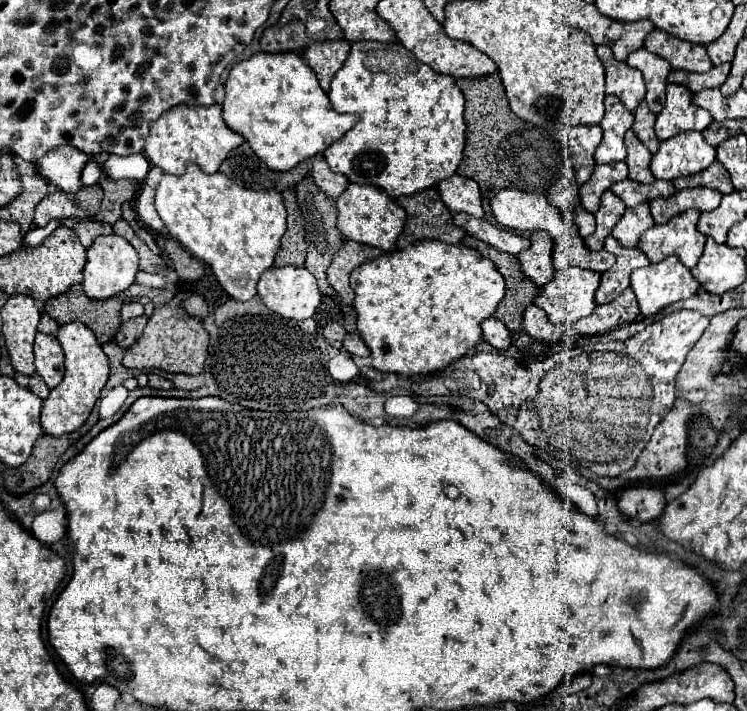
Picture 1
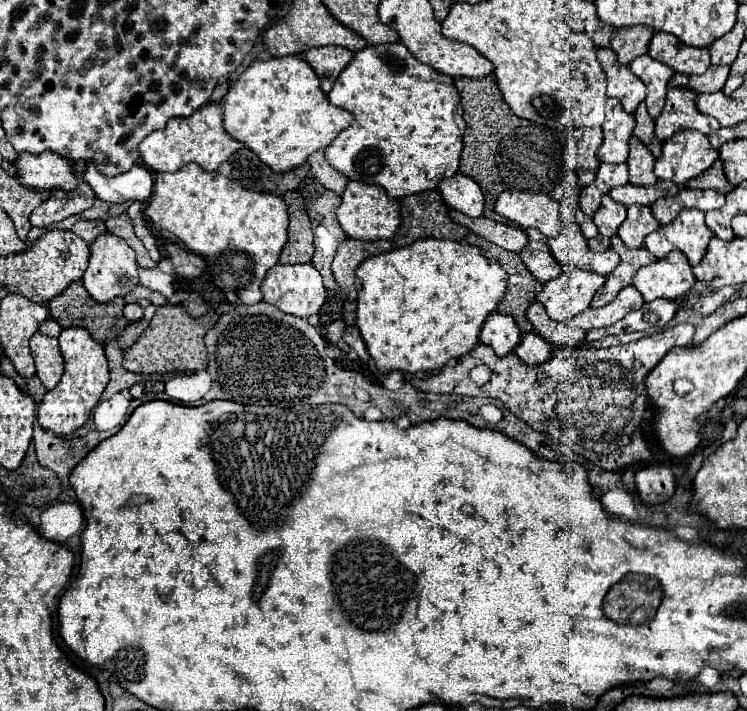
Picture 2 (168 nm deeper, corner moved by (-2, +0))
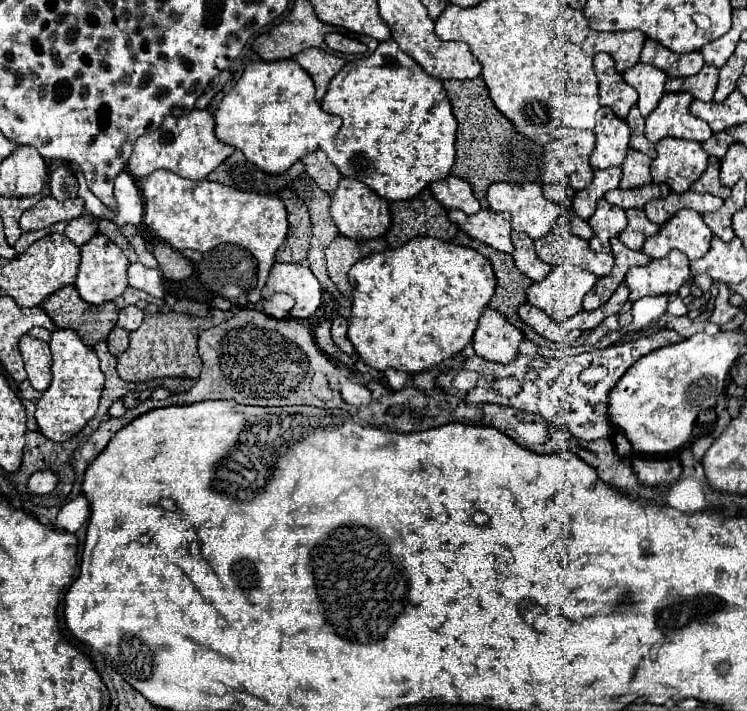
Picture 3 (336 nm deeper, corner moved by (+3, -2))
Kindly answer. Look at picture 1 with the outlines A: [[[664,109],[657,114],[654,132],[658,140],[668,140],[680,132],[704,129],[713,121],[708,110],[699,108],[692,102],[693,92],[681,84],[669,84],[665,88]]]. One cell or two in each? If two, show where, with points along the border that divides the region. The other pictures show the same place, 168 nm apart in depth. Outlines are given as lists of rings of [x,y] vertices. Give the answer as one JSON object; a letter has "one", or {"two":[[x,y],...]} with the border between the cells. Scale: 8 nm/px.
{"A":"one"}

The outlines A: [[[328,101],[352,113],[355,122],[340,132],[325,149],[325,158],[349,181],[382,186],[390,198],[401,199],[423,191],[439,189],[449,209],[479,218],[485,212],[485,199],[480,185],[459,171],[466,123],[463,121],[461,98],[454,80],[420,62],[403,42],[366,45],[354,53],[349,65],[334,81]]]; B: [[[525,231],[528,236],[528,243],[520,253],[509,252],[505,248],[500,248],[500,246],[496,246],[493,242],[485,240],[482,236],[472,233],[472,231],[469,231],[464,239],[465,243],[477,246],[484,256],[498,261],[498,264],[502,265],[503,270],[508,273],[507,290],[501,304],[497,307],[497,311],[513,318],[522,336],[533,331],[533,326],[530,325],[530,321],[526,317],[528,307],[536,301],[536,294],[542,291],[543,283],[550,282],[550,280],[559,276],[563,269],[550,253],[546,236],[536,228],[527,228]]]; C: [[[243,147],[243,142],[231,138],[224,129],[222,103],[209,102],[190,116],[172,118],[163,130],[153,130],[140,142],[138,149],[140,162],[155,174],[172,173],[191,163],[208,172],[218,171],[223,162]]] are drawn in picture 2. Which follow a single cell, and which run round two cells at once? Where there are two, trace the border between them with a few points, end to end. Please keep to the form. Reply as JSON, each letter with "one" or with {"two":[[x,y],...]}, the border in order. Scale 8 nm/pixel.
{"A":{"two":[[459,171],[450,177],[443,178],[436,185],[437,188]]},"B":{"two":[[519,253],[521,262],[542,283]]},"C":"one"}

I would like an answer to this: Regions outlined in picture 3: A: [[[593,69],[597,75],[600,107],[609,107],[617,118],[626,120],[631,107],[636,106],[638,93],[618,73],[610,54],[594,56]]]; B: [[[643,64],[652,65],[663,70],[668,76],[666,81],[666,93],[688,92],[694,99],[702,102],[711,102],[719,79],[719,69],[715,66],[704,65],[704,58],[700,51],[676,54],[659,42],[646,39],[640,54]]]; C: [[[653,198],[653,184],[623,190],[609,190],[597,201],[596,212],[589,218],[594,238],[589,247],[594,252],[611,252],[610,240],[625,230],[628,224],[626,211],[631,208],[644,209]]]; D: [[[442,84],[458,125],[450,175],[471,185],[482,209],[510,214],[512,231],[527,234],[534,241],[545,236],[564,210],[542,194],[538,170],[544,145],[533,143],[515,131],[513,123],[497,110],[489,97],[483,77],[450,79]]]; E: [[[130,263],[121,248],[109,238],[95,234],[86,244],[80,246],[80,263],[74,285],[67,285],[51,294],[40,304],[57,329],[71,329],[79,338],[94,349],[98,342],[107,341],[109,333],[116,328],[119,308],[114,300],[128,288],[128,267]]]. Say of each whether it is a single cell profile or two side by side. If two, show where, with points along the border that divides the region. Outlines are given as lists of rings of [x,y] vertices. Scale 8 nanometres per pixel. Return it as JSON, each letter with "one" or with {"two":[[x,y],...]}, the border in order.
{"A":"one","B":{"two":[[703,64],[693,75],[687,77],[668,77]]},"C":{"two":[[603,198],[614,204],[625,211]]},"D":{"two":[[539,183],[494,182],[485,193],[490,208]]},"E":{"two":[[75,285],[78,294],[89,303],[97,305],[104,301],[113,301]]}}

